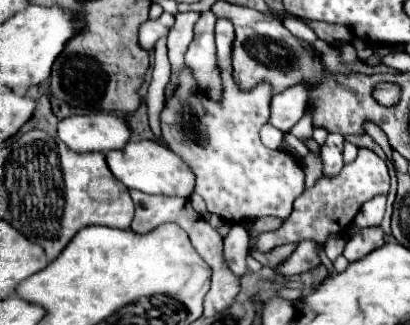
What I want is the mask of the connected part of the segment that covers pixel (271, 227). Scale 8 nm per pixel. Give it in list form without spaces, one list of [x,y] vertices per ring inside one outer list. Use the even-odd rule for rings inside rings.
[[[261,217],[261,219],[257,219],[257,223],[253,225],[253,229],[251,229],[251,233],[249,233],[249,243],[251,243],[251,247],[253,247],[253,237],[257,235],[257,233],[261,233],[261,231],[275,231],[279,225],[283,223],[283,219],[279,219],[279,217]]]

